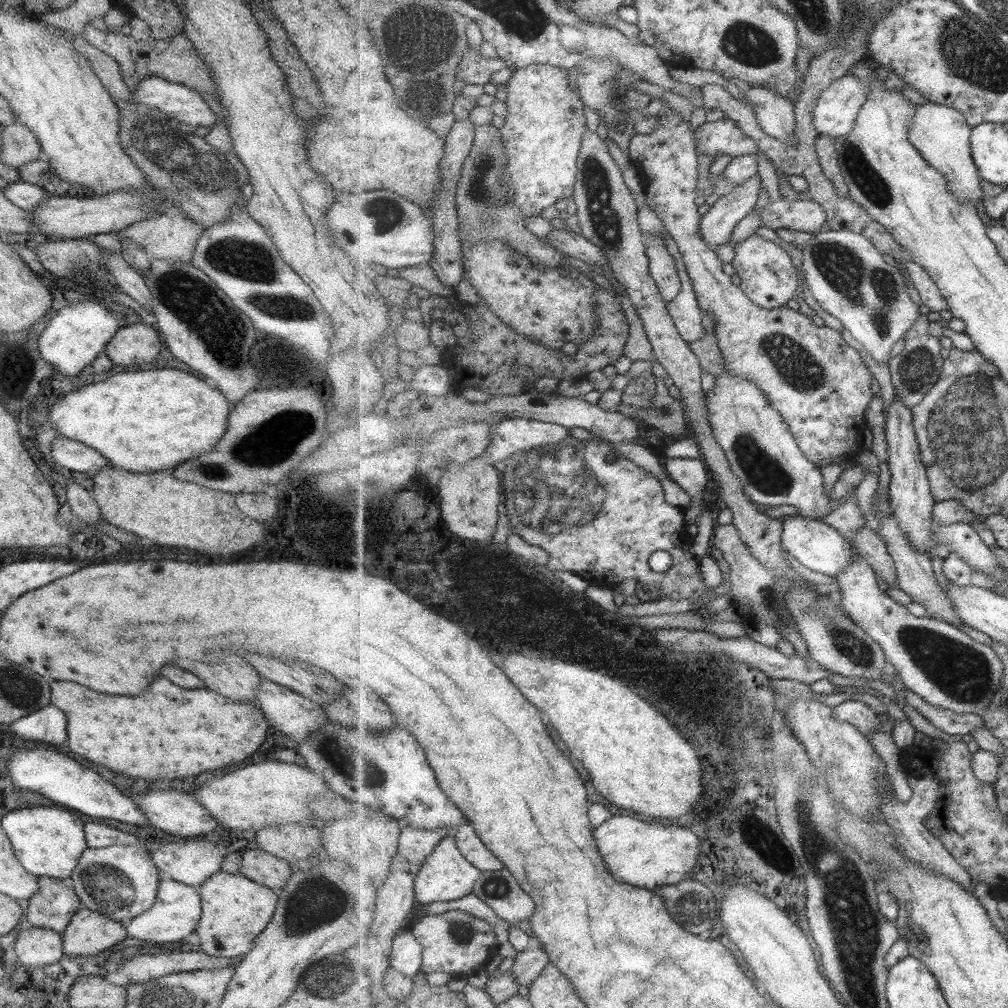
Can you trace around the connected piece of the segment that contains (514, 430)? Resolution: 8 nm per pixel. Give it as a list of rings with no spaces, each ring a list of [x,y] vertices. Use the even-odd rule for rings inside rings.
[[[508,418],[496,423],[493,442],[487,451],[491,453],[494,465],[506,464],[508,458],[520,451],[544,449],[570,437],[569,429],[560,424],[546,423],[540,419]]]

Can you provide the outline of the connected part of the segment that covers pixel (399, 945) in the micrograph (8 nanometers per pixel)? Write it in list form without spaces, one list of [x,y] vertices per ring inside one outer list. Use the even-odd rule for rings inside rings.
[[[401,932],[395,940],[392,967],[406,976],[416,977],[424,964],[424,946],[411,932]]]

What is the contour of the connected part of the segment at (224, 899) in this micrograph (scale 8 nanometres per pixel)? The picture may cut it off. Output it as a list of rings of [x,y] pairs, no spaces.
[[[218,871],[197,887],[202,899],[202,918],[195,928],[202,953],[214,957],[236,958],[252,951],[255,938],[272,920],[279,893],[238,874]]]

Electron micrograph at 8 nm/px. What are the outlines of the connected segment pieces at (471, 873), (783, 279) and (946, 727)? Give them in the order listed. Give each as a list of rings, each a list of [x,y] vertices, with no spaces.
[[[450,834],[436,848],[436,852],[428,857],[418,881],[416,892],[419,905],[428,905],[433,902],[452,902],[466,898],[469,894],[475,894],[475,887],[482,876],[483,870],[477,867],[459,847],[456,834]]]
[[[754,235],[737,245],[729,244],[729,247],[735,250],[731,264],[741,279],[740,288],[745,290],[756,304],[765,309],[776,309],[786,306],[792,298],[797,298],[798,288],[801,286],[800,272],[794,266],[792,256],[782,246]]]
[[[912,689],[905,691],[908,703],[919,711],[924,717],[937,728],[949,734],[973,734],[979,728],[988,727],[984,715],[980,714],[958,714],[947,708],[932,706],[922,696],[916,694]]]

